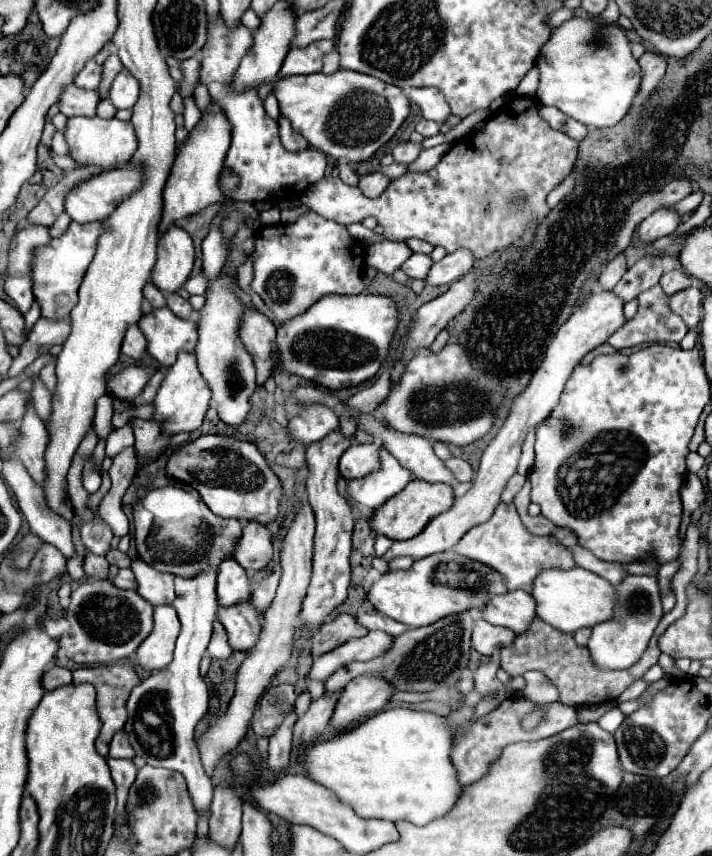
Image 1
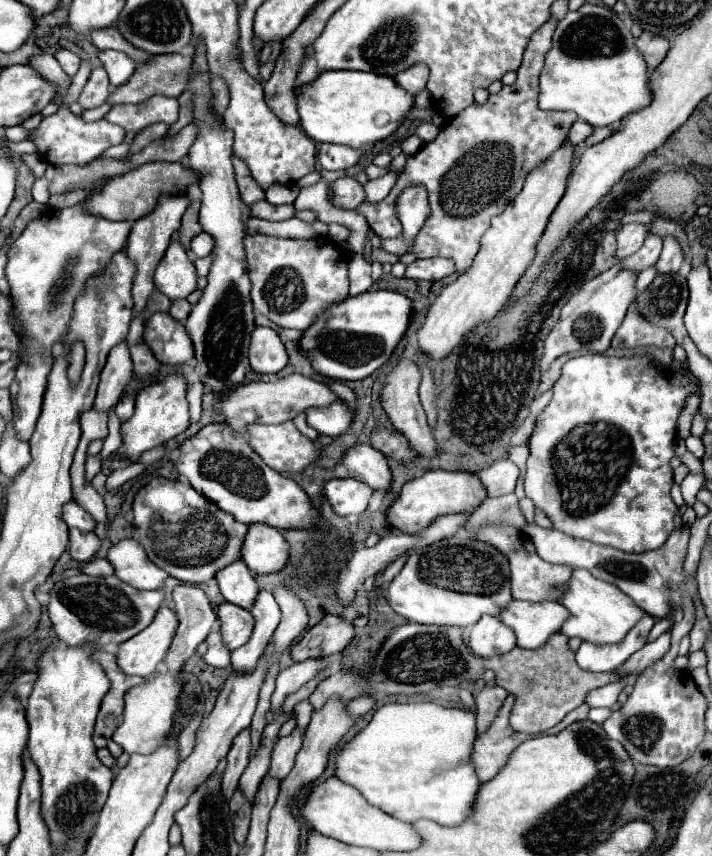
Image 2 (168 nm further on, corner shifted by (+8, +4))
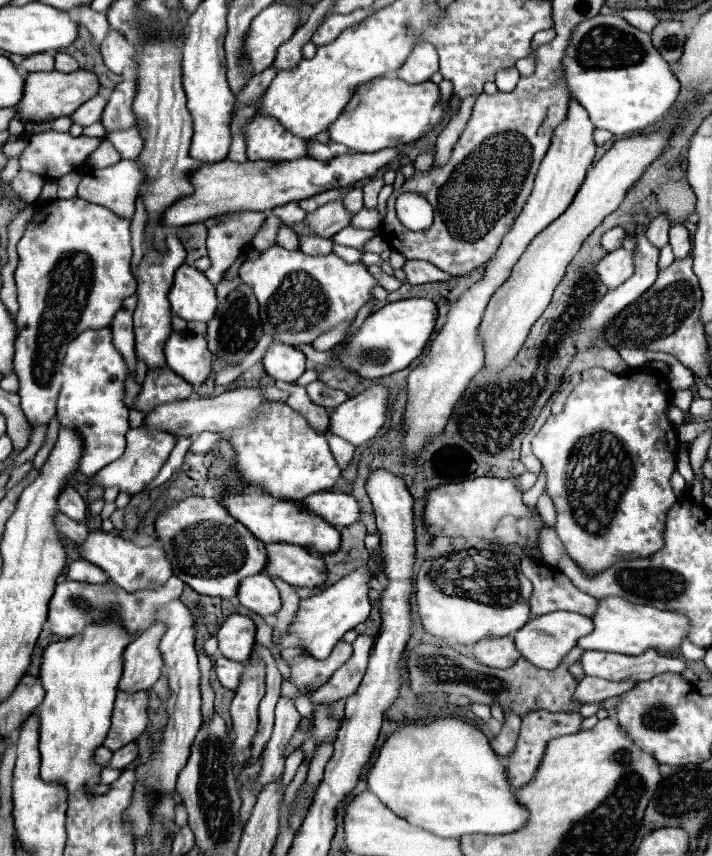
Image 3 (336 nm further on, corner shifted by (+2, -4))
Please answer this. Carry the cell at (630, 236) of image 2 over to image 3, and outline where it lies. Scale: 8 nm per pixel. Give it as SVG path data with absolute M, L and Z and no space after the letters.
M619 248L615 252L609 252L599 264L597 264L597 274L599 278L607 284L607 288L615 288L623 284L627 278L633 276L633 252Z

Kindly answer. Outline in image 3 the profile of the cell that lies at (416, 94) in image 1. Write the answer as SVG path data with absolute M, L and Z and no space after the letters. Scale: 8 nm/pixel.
M423 42L417 44L407 58L407 62L401 66L401 70L395 72L397 78L405 80L407 84L423 84L427 82L435 72L439 70L439 58L431 44Z

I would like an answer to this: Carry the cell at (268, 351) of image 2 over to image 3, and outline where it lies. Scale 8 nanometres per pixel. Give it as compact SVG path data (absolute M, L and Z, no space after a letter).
M271 342L263 356L263 368L275 380L295 382L305 372L305 356L293 346Z

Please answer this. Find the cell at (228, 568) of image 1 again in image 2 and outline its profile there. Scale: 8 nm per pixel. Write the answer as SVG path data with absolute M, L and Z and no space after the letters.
M237 560L237 562L229 564L227 568L219 570L217 582L219 582L221 594L225 596L227 602L243 606L247 610L255 604L255 598L261 590L243 560Z

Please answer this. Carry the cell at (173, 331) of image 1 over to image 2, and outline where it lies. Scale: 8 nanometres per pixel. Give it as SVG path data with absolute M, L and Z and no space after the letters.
M157 312L147 318L145 344L161 364L179 366L193 358L193 342L187 328L169 314Z

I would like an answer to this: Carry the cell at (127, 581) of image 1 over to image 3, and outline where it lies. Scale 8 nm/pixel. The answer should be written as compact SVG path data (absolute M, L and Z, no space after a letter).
M87 560L71 562L67 568L67 578L79 580L79 582L107 582L109 580L105 572L101 572L101 568L89 564Z

